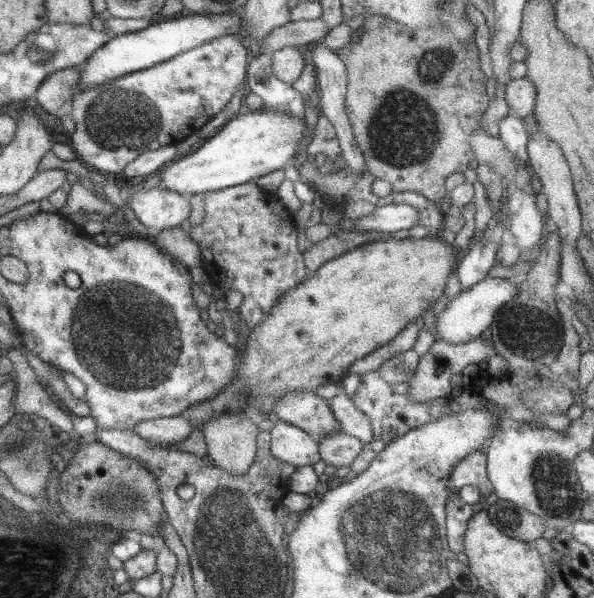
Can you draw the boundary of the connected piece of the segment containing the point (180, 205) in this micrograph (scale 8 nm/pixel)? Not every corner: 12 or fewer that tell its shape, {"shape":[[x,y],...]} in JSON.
{"shape":[[160,186],[122,191],[140,224],[152,233],[190,217],[187,195]]}

